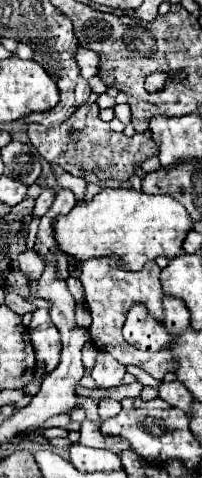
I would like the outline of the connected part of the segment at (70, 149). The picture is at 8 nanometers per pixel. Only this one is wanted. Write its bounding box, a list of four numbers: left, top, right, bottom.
[27,103,159,183]

